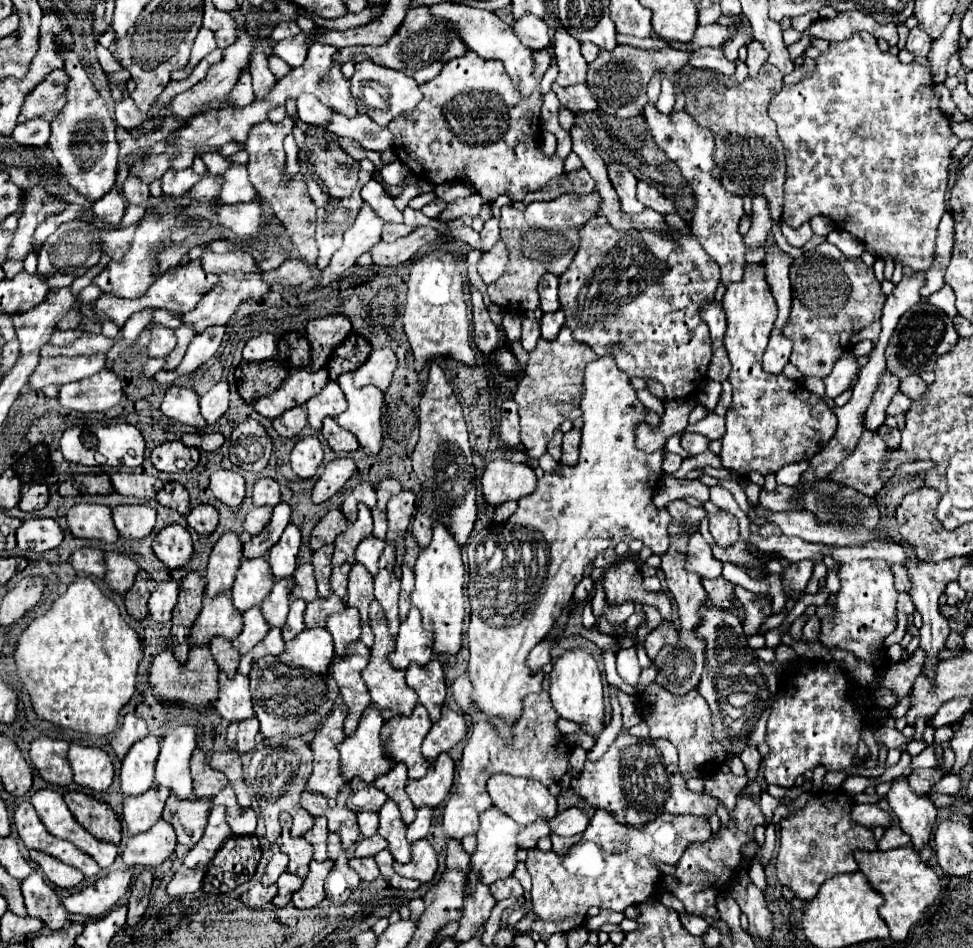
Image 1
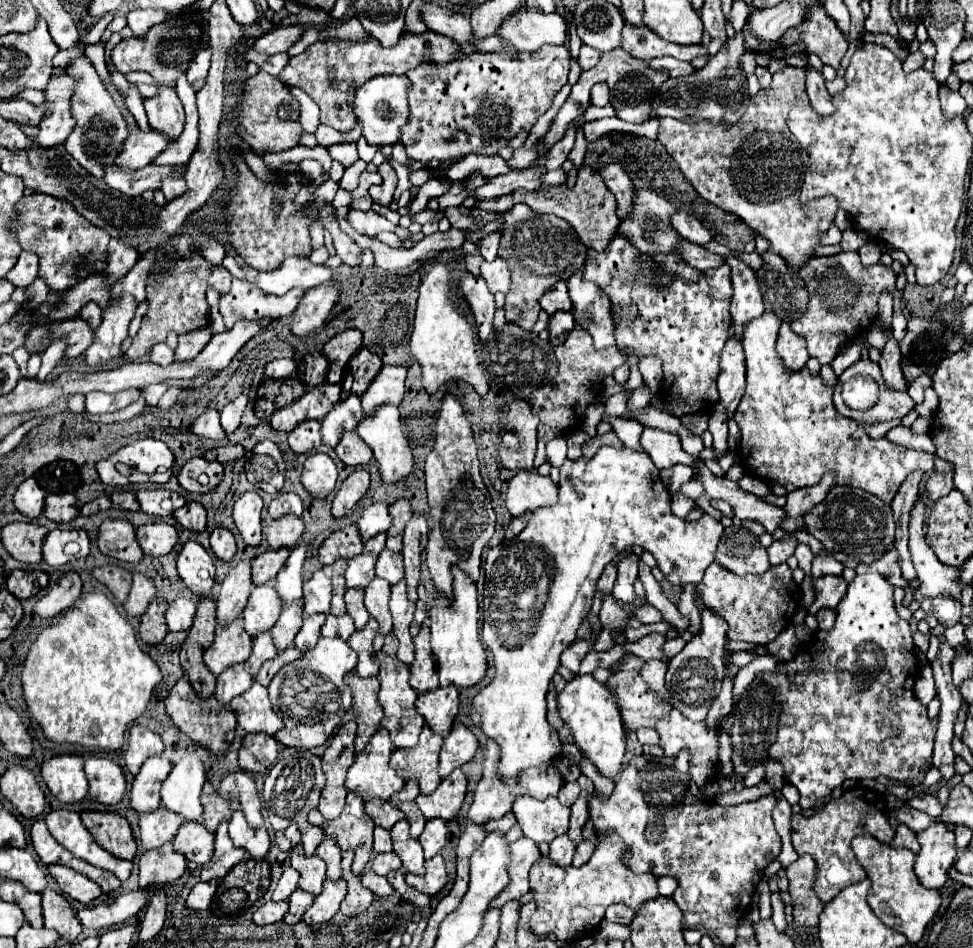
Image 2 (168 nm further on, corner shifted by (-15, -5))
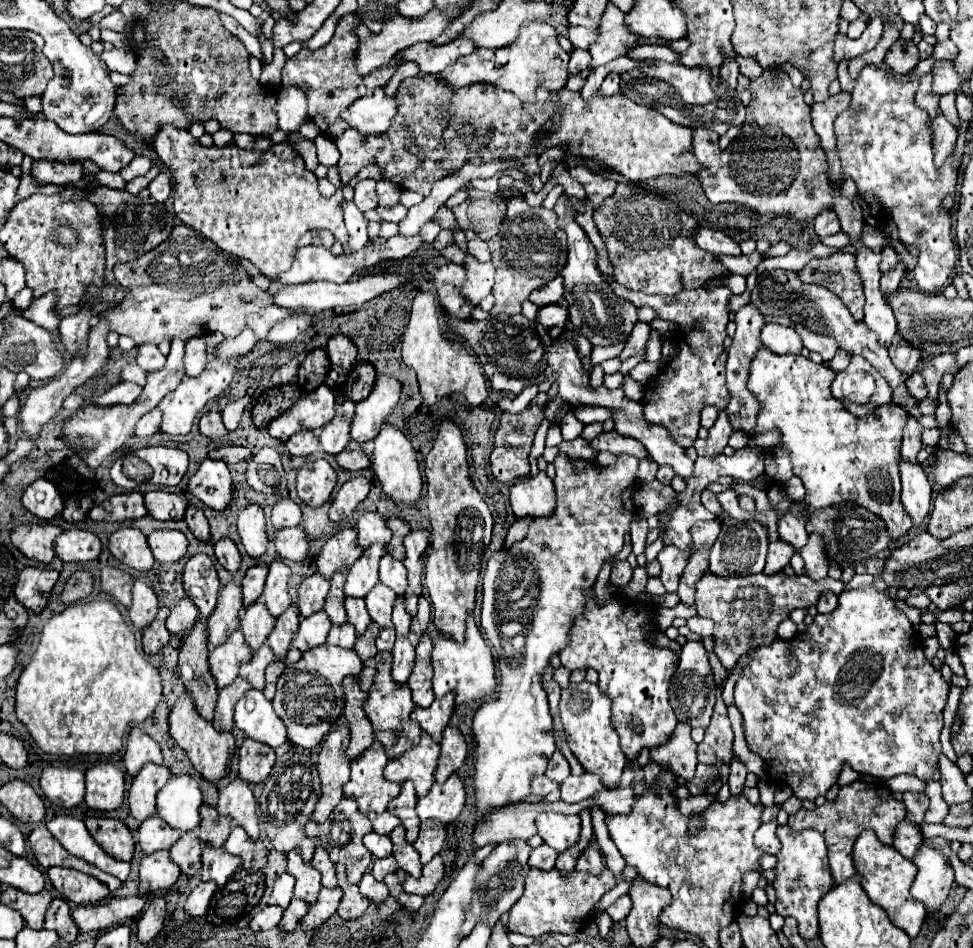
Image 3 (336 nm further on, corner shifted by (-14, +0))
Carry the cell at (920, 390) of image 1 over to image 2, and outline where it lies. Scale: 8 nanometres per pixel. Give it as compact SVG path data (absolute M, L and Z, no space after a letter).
M921 375L921 377L917 377L913 383L909 383L907 393L911 395L911 399L913 399L915 403L923 403L923 391L925 391L927 387L931 387L931 377L929 377L929 375Z

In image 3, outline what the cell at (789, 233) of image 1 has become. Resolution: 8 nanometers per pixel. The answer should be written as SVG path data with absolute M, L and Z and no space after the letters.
M826 210L826 212L818 214L814 218L814 230L820 238L836 234L840 228L838 228L838 216L834 216L834 210Z

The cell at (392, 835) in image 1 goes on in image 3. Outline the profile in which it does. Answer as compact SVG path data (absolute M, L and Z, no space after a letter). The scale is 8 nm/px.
M398 826L394 828L394 832L390 834L390 840L394 844L394 858L398 862L398 866L402 870L406 870L410 876L418 878L422 876L422 862L420 862L420 856L418 856L418 850L406 842L404 838L404 828Z

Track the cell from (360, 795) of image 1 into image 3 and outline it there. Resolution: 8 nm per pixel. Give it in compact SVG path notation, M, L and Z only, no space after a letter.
M386 810L382 814L372 816L372 826L374 826L374 832L388 836L396 826L400 826L400 820L398 820L398 816L394 816L392 812Z

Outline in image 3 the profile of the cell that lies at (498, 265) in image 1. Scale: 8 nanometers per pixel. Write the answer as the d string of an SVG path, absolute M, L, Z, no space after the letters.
M470 256L470 258L466 258L464 268L468 272L468 280L462 286L462 296L466 300L470 300L472 304L478 304L484 296L488 296L492 292L494 264L492 262L480 262L480 260L474 260L474 256Z

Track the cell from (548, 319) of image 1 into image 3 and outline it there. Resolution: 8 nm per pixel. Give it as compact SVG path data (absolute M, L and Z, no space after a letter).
M550 304L538 310L538 322L548 330L552 340L558 340L568 326L568 312L560 304Z

